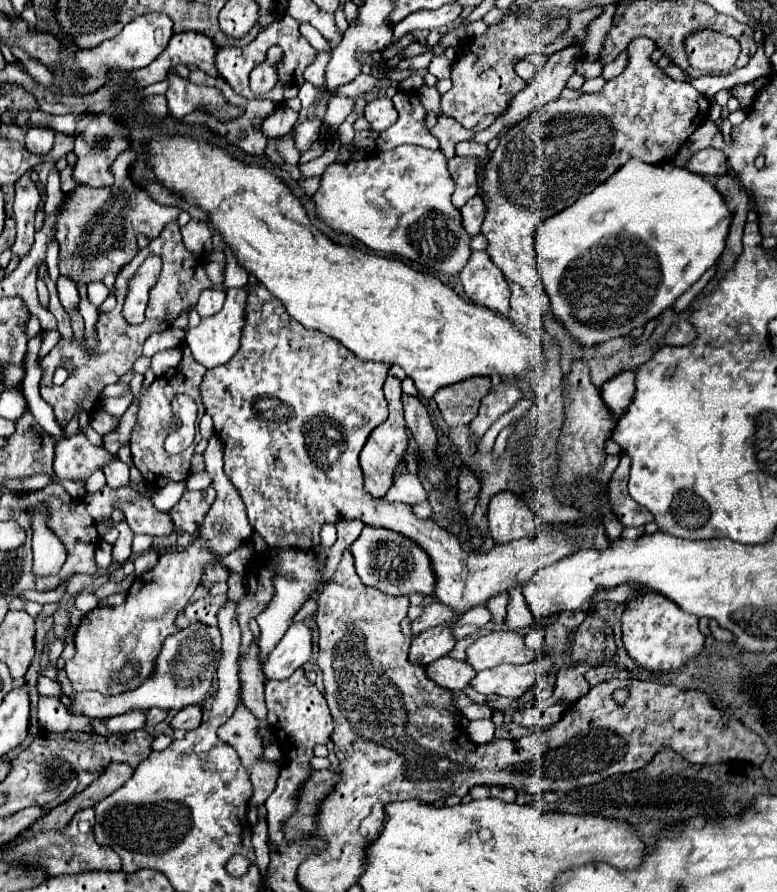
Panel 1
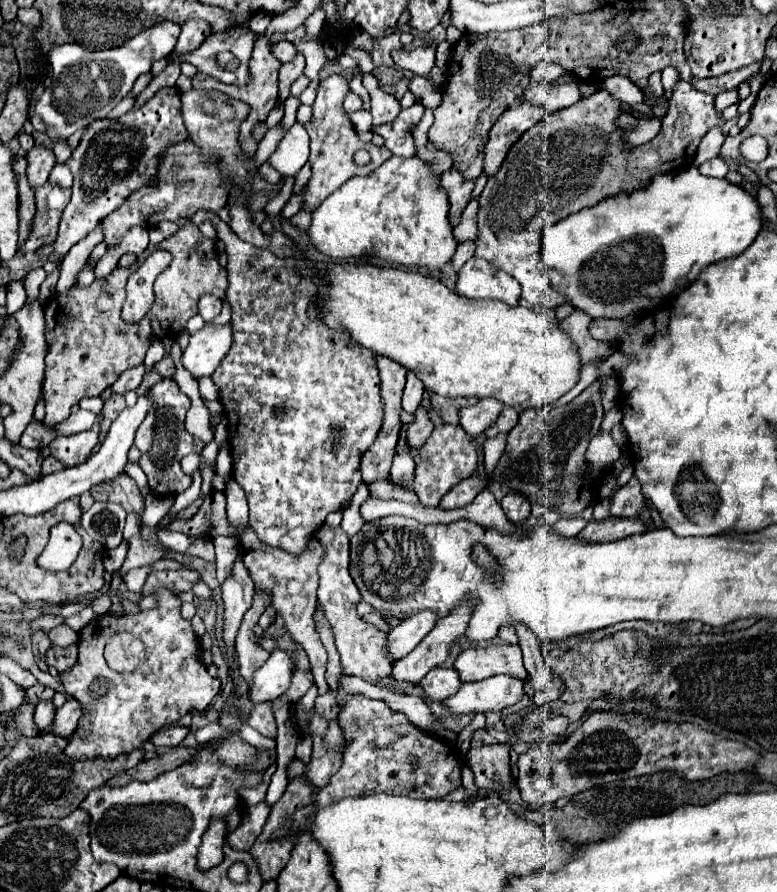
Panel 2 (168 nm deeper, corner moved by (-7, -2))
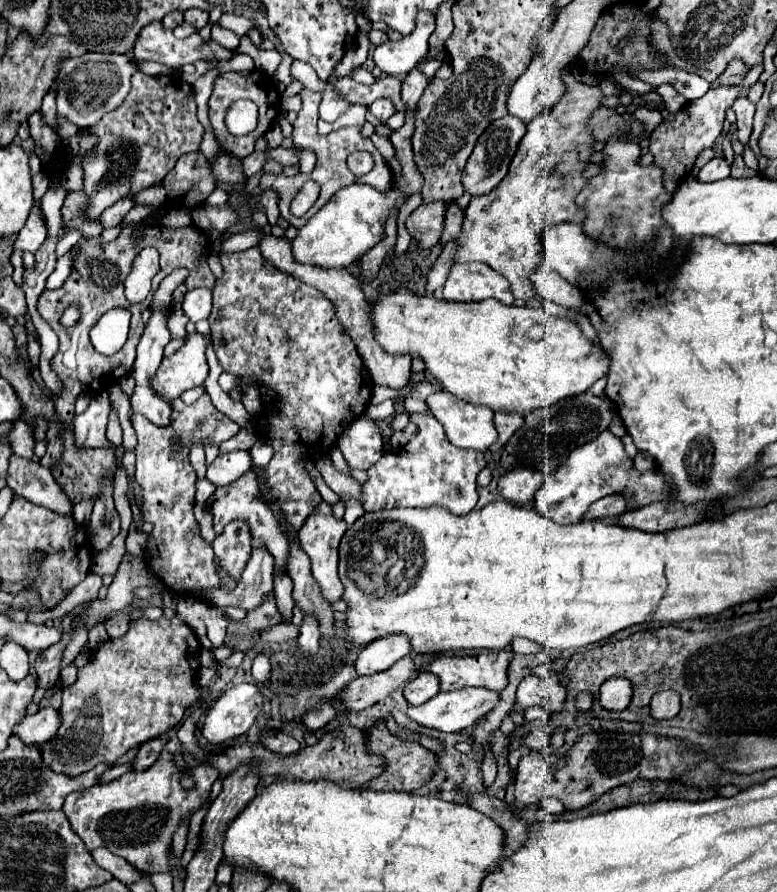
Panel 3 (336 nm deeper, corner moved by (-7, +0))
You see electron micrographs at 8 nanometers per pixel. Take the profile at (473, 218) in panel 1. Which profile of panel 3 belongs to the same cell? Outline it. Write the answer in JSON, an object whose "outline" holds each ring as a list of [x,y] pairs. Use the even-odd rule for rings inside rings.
{"outline":[[[451,203],[446,211],[444,230],[440,238],[440,243],[448,244],[448,242],[454,242],[462,230],[463,222],[464,212],[458,208],[456,203]]]}

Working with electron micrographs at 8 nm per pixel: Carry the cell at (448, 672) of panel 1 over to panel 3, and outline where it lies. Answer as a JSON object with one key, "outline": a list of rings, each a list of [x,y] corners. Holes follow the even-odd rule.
{"outline":[[[420,672],[414,680],[410,680],[404,686],[404,698],[408,700],[408,704],[412,706],[420,706],[426,700],[434,698],[440,692],[440,686],[436,686],[436,678],[432,678],[432,674],[428,672]]]}

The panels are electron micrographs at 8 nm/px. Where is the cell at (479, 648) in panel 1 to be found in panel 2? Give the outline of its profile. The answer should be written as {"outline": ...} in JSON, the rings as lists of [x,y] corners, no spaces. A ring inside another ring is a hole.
{"outline":[[[486,644],[478,648],[466,648],[454,662],[462,682],[478,682],[494,674],[510,674],[528,678],[522,664],[520,646],[516,644]]]}

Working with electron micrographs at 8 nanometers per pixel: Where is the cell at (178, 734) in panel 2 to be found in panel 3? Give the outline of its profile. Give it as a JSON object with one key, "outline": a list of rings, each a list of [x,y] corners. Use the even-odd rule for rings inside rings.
{"outline":[[[156,738],[152,742],[144,742],[144,746],[140,746],[136,758],[132,760],[132,770],[148,770],[158,760],[158,754],[162,752],[164,744],[166,742],[160,738]]]}

